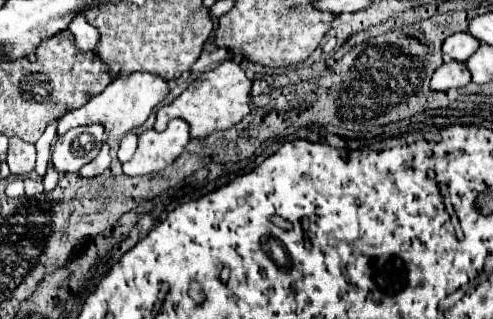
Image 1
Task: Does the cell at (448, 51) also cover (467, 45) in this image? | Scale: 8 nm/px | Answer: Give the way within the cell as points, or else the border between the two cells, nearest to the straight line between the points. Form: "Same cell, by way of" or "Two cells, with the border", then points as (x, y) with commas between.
Same cell, by way of (465, 50)

